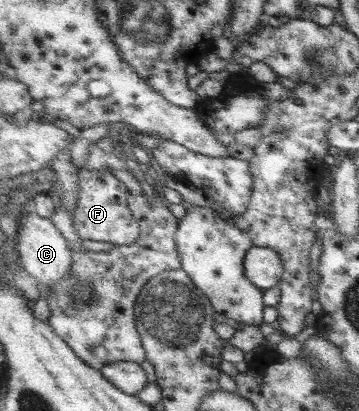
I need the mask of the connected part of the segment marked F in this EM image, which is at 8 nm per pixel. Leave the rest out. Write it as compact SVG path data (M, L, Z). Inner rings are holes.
M83 168L79 171L81 192L74 214L74 226L82 240L113 243L115 246L133 245L139 241L142 232L140 222L129 209L132 191L112 170L93 171Z

